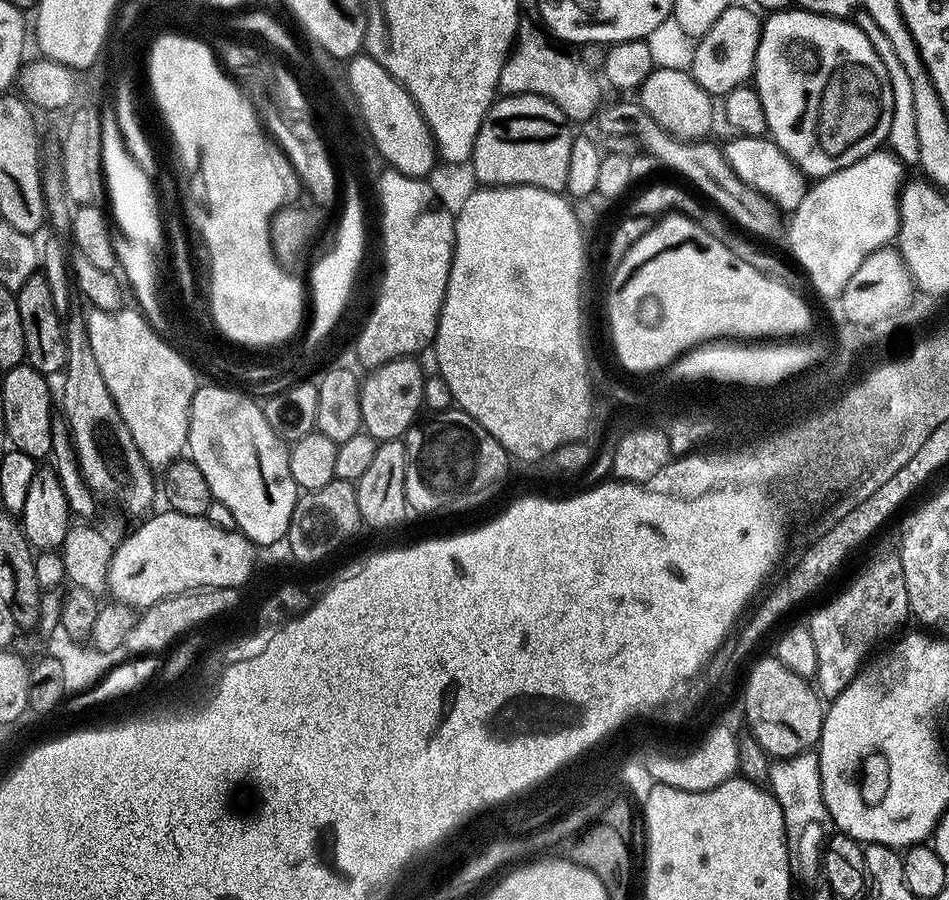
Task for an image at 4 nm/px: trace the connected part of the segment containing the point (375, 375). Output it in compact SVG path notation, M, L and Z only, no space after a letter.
M401 356L398 360L386 362L380 368L371 369L367 373L368 377L363 377L360 386L362 428L376 441L401 439L421 415L426 372L420 369L418 361L411 356Z

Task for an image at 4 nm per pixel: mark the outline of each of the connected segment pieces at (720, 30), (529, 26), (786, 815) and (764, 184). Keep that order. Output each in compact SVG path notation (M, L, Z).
M728 8L720 17L713 19L708 25L704 36L695 41L693 64L690 69L693 78L713 98L722 98L730 90L747 85L753 79L760 41L761 17L756 17L748 8Z
M521 19L520 25L516 27L514 47L508 53L508 60L500 75L499 91L510 96L529 92L554 102L554 106L558 106L558 110L562 110L569 121L591 121L602 104L601 77L597 73L596 77L578 57L571 56L567 50L569 51L563 43L557 42L552 33L542 27L539 19Z
M812 750L798 756L777 759L770 765L768 786L776 801L782 807L784 833L787 834L788 865L795 881L815 883L820 871L821 848L828 836L831 817L825 806L821 790L820 759Z
M767 135L731 137L728 145L723 145L726 162L733 168L734 174L746 186L760 192L768 200L772 200L781 213L791 214L809 190L810 180L801 172L799 166L784 153Z

